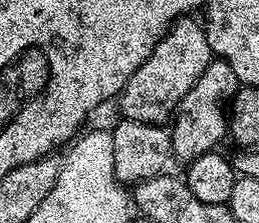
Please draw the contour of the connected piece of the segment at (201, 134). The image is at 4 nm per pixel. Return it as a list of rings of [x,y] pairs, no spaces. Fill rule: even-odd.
[[[214,59],[199,74],[199,82],[187,90],[187,94],[179,102],[177,111],[171,121],[173,137],[173,156],[188,162],[203,154],[214,151],[217,143],[227,136],[227,109],[230,107],[233,95],[236,94],[239,81],[235,70],[227,66],[225,60]]]

